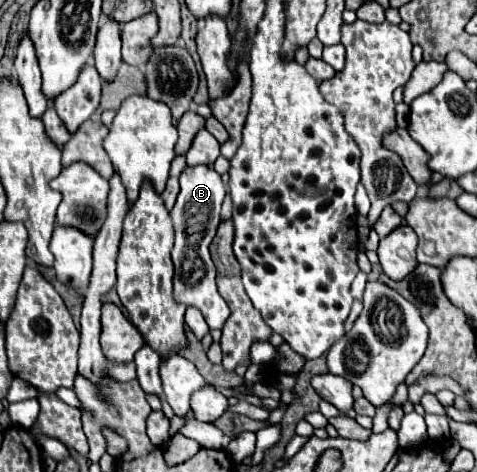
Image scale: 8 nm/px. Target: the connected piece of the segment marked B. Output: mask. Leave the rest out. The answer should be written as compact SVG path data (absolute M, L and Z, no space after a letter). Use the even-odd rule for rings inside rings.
M206 165L186 167L180 175L180 193L176 205L170 211L176 231L174 249L172 249L172 261L176 269L174 297L184 305L196 305L202 311L210 329L222 329L222 325L230 317L230 307L216 289L216 267L208 251L216 235L216 229L220 225L220 205L226 193L228 193L226 185L212 167Z

